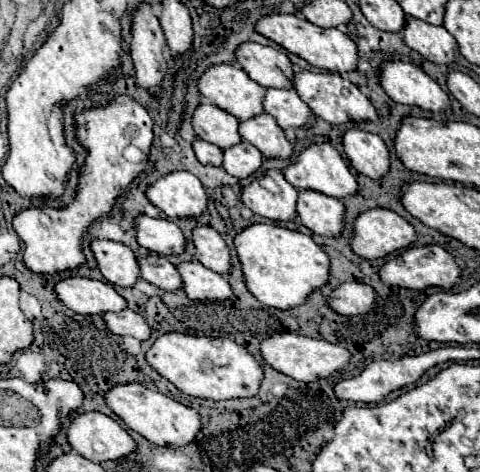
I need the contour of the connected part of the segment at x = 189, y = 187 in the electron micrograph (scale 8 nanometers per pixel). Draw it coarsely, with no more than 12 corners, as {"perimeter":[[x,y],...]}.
{"perimeter":[[189,171],[149,187],[147,197],[169,219],[199,217],[209,205]]}

